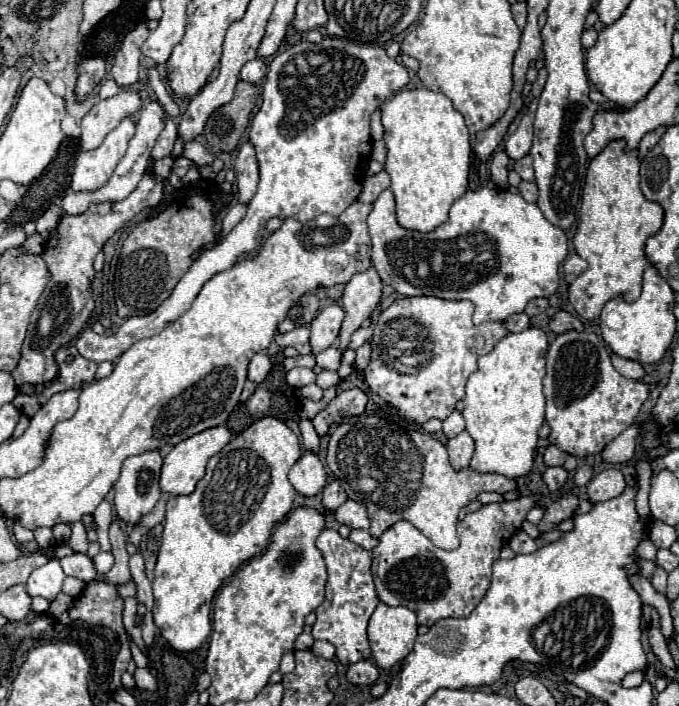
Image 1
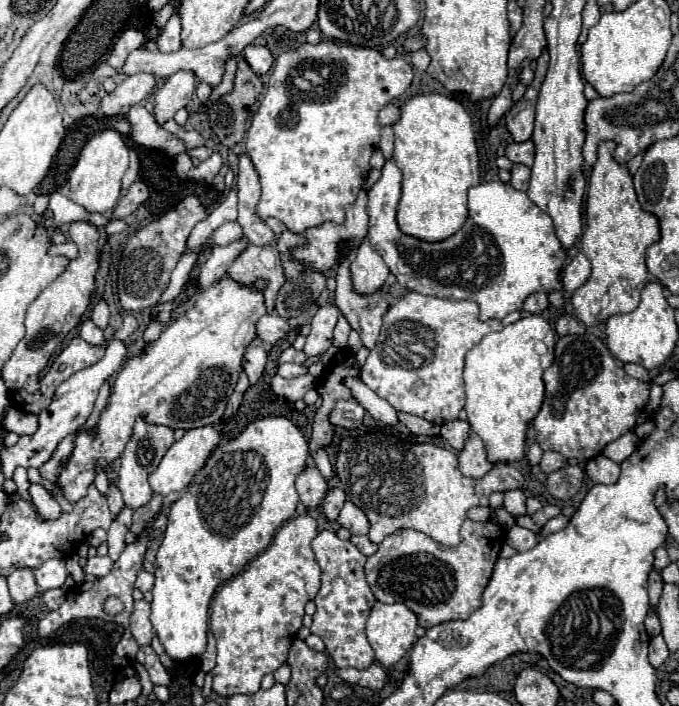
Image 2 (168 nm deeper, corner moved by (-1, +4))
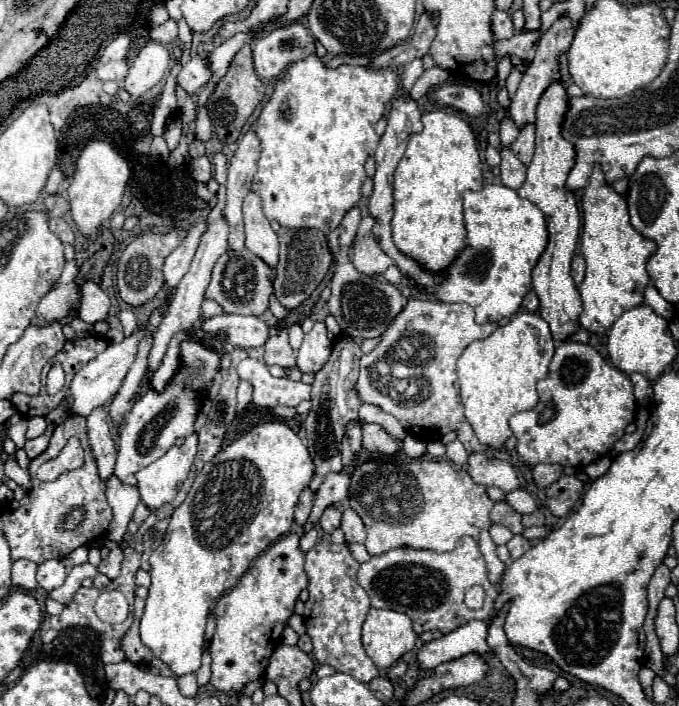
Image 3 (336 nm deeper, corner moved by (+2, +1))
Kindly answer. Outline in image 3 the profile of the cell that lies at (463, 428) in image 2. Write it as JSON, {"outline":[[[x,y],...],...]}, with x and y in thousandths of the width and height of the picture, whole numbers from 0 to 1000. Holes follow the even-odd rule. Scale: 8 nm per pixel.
{"outline":[[[669,623],[663,629],[657,629],[657,646],[669,654],[669,657],[686,657],[689,652],[689,640],[683,637],[677,623]]]}

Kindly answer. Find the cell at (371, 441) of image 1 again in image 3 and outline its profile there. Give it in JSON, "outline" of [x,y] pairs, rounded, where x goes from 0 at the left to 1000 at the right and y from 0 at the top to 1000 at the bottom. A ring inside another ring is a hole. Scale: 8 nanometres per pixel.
{"outline":[[[554,649],[539,652],[533,657],[521,660],[518,683],[513,691],[513,711],[533,734],[542,762],[539,762],[539,779],[554,788],[566,779],[577,779],[586,773],[604,773],[604,776],[630,776],[639,782],[663,782],[669,779],[672,768],[680,759],[695,759],[704,765],[707,751],[722,748],[722,722],[728,711],[719,705],[716,691],[707,686],[698,686],[686,666],[672,663],[660,652],[604,652],[604,654],[586,654],[577,649]]]}

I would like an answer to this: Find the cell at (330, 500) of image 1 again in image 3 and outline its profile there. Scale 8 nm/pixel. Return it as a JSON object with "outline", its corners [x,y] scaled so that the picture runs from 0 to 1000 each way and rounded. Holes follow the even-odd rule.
{"outline":[[[483,717],[483,720],[477,722],[474,734],[471,734],[471,745],[474,745],[474,751],[483,754],[483,756],[492,754],[492,751],[501,745],[501,734],[504,734],[501,720],[495,720],[495,717]]]}

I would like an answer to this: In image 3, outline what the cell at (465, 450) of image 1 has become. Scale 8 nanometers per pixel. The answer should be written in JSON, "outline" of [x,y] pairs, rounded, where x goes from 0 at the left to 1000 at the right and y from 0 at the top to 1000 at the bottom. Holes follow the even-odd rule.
{"outline":[[[695,640],[689,646],[689,671],[710,688],[733,688],[742,697],[763,691],[763,677],[754,657],[722,649],[716,640]]]}

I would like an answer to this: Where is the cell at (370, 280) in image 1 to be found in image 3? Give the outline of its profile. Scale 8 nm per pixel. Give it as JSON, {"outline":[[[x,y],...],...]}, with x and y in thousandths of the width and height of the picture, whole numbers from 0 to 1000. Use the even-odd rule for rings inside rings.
{"outline":[[[539,306],[533,309],[530,320],[527,320],[527,331],[521,340],[521,351],[518,351],[518,374],[527,385],[539,388],[539,391],[554,391],[554,388],[566,388],[571,377],[577,377],[577,365],[571,365],[560,348],[554,346],[551,334],[548,334],[548,320],[551,320],[551,309]]]}

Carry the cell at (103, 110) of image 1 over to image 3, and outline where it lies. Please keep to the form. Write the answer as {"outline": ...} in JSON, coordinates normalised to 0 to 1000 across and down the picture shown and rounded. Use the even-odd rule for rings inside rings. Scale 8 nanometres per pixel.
{"outline":[[[218,59],[191,88],[191,102],[183,113],[183,125],[194,139],[206,139],[239,110],[244,110],[250,96],[253,96],[250,71],[242,62]]]}

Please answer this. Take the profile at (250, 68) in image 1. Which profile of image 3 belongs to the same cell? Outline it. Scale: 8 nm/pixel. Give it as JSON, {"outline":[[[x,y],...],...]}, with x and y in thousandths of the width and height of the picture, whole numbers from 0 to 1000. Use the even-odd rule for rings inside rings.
{"outline":[[[445,31],[383,48],[371,59],[374,96],[383,110],[412,108],[430,88],[462,76],[462,54]]]}

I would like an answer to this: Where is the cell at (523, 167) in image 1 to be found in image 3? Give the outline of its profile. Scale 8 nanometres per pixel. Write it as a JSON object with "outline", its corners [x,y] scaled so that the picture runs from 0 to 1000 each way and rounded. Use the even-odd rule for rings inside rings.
{"outline":[[[778,176],[766,184],[766,193],[760,195],[757,204],[748,207],[751,215],[769,229],[769,232],[781,232],[784,218],[786,218],[786,178]]]}

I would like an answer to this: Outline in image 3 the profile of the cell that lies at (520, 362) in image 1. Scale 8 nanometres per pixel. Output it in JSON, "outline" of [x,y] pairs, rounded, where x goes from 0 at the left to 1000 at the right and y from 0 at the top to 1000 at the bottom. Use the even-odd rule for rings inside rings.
{"outline":[[[763,442],[751,450],[745,462],[736,462],[728,473],[722,473],[713,482],[695,484],[680,504],[675,507],[675,538],[677,538],[677,561],[680,572],[686,578],[686,595],[695,601],[701,620],[719,632],[722,637],[742,635],[745,623],[754,618],[754,606],[748,601],[754,586],[784,581],[792,572],[792,555],[789,541],[798,538],[807,530],[807,516],[816,504],[816,479],[795,445],[784,442]]]}

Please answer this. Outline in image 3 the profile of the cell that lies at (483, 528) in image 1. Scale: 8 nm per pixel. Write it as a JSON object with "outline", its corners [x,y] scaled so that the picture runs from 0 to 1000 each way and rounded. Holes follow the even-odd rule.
{"outline":[[[692,759],[677,762],[669,782],[645,785],[636,779],[595,773],[577,776],[560,788],[548,788],[542,796],[530,799],[527,824],[542,839],[551,861],[574,861],[604,873],[610,881],[610,895],[616,898],[627,892],[660,898],[689,878],[719,878],[725,870],[728,847],[733,841],[730,830],[719,822],[719,807],[704,771]],[[701,827],[716,836],[713,858],[707,864],[689,864],[683,856],[683,841]]]}

